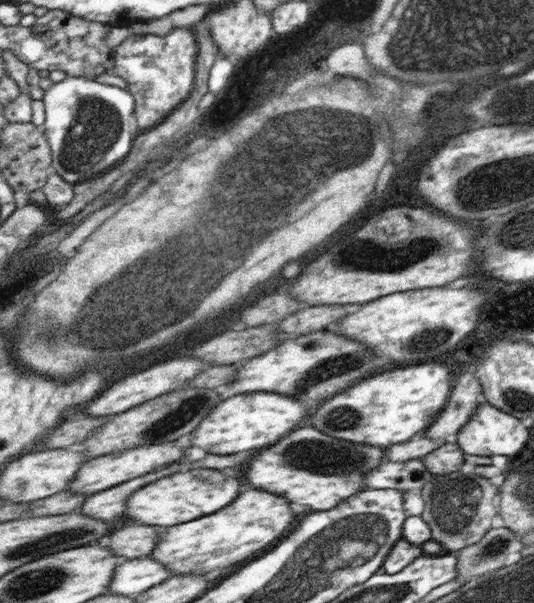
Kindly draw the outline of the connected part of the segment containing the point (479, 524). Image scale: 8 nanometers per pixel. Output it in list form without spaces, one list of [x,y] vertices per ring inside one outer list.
[[[454,473],[432,475],[418,492],[424,501],[421,520],[430,527],[432,541],[438,543],[443,552],[453,553],[463,547],[475,544],[490,531],[490,521],[494,517],[492,497],[497,487],[492,487],[484,477],[464,479]]]

